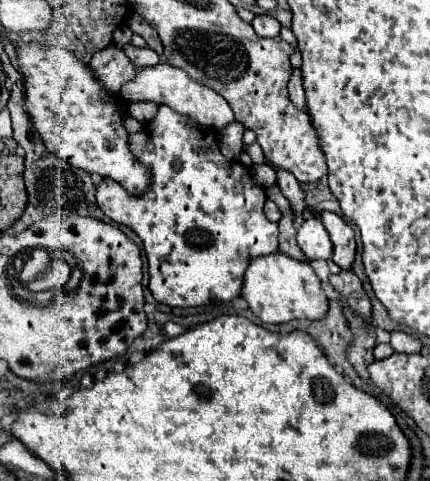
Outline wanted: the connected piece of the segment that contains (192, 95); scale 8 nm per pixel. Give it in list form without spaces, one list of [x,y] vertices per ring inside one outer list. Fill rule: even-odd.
[[[157,64],[157,66],[151,66],[151,68],[137,70],[135,80],[127,82],[121,88],[121,98],[125,98],[127,102],[151,100],[155,104],[169,106],[169,108],[193,118],[197,124],[203,124],[203,126],[209,126],[209,128],[215,128],[215,130],[223,130],[227,124],[231,124],[235,120],[233,110],[229,108],[229,104],[223,96],[219,96],[211,88],[195,82],[185,70],[179,70],[179,68],[169,66],[169,64]]]

